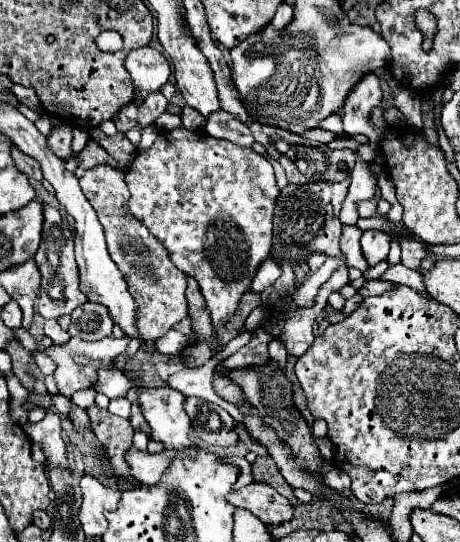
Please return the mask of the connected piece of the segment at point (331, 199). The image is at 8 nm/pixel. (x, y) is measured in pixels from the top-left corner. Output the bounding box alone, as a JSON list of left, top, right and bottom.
[271,180,347,296]

